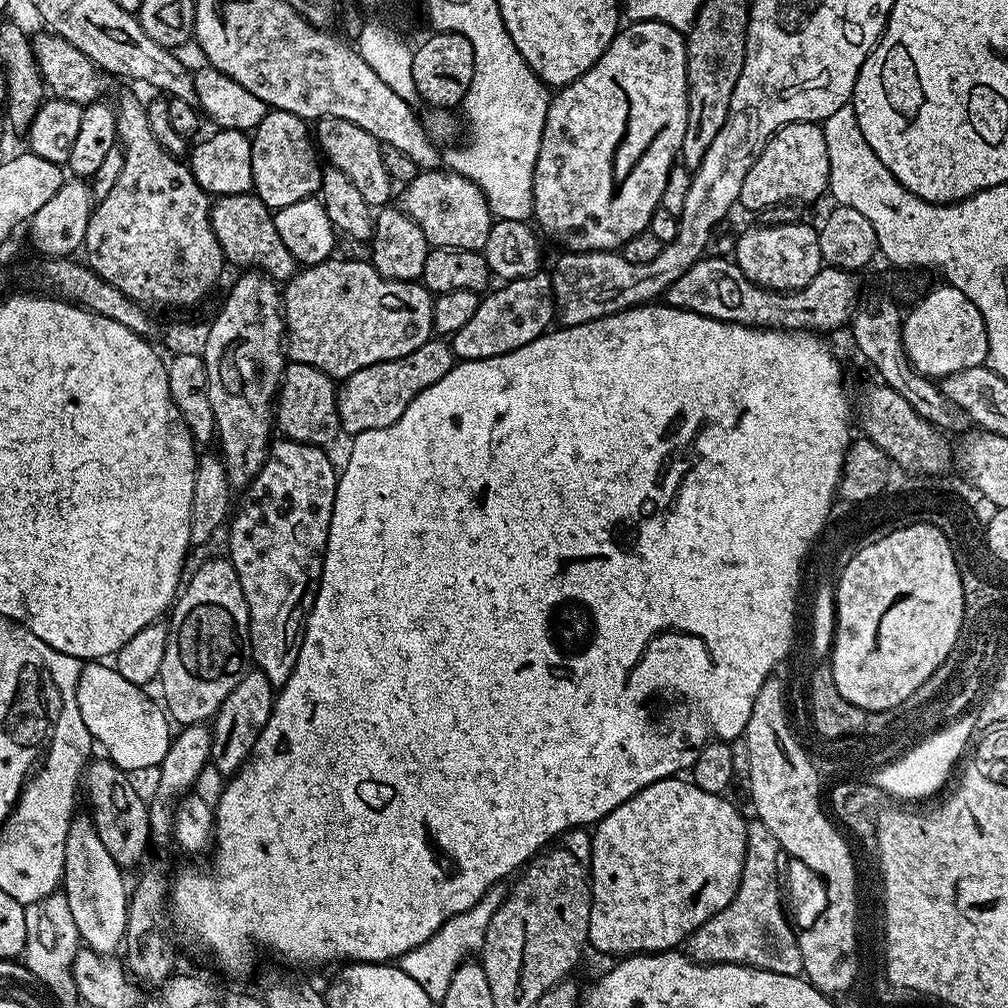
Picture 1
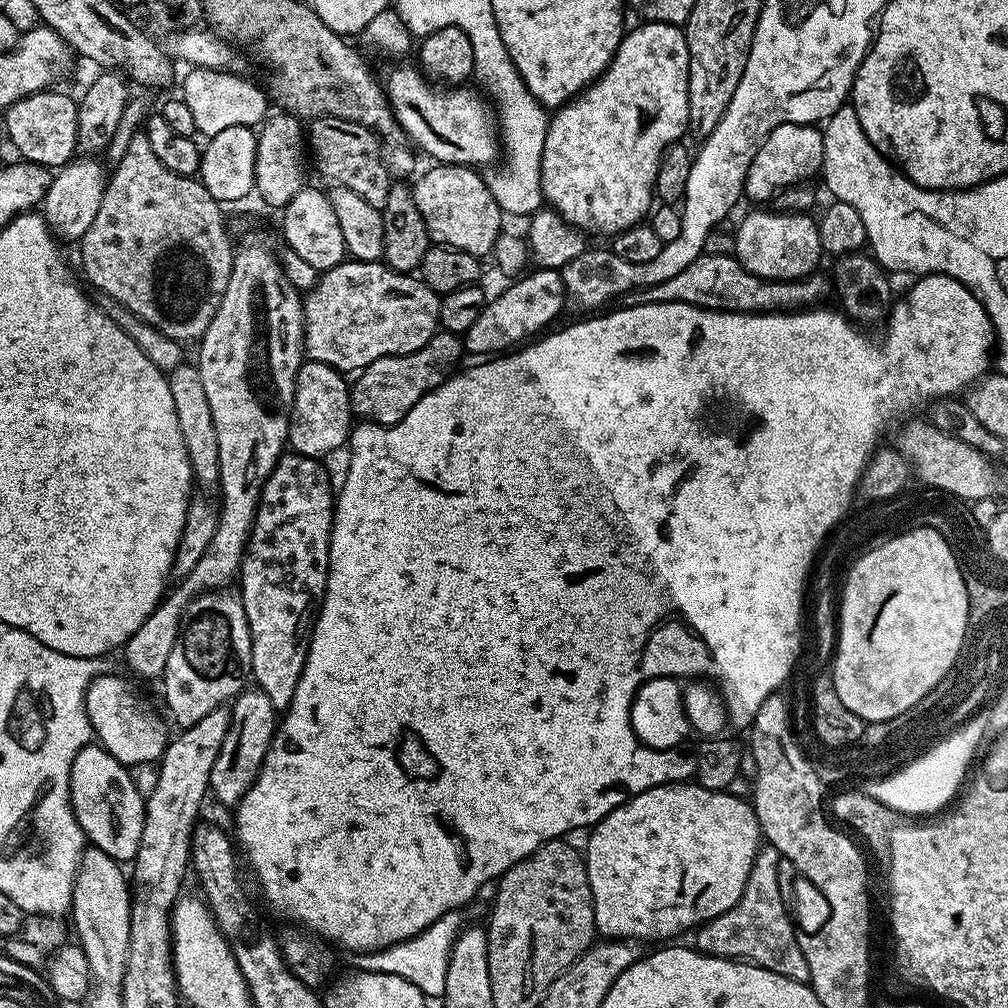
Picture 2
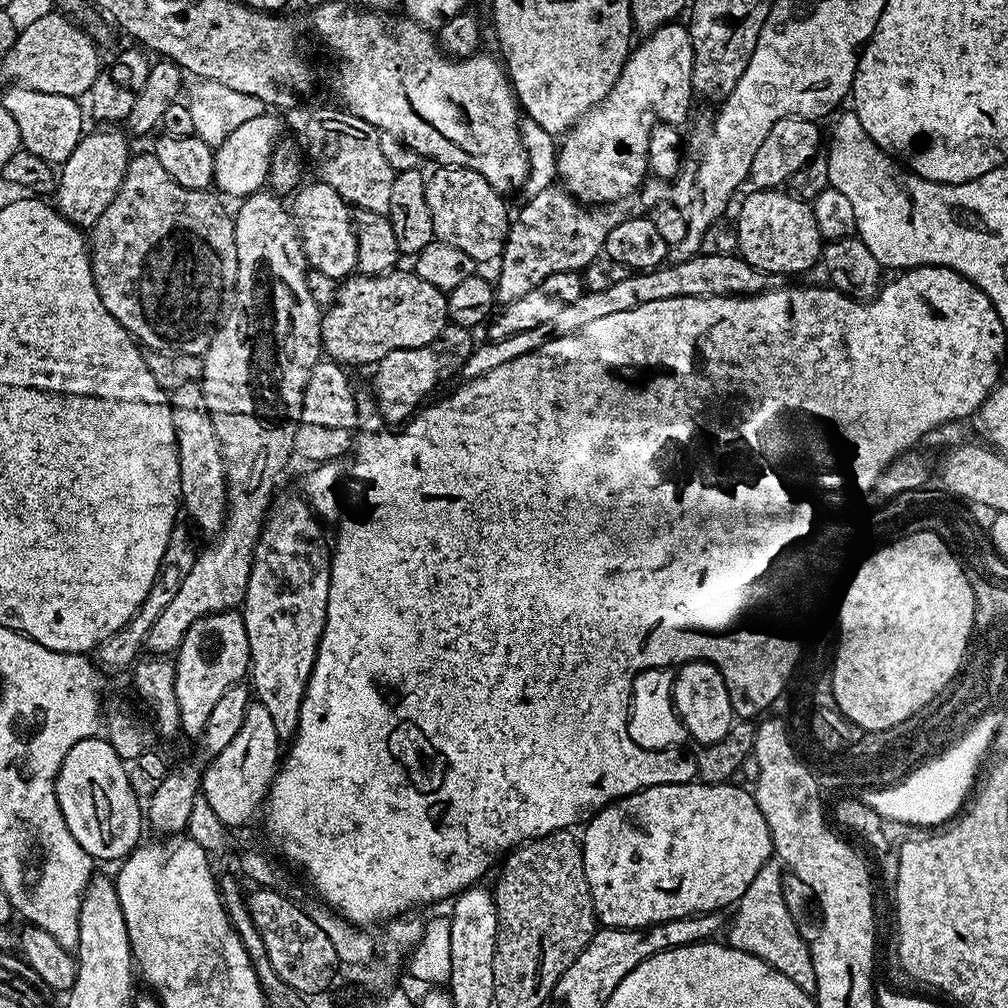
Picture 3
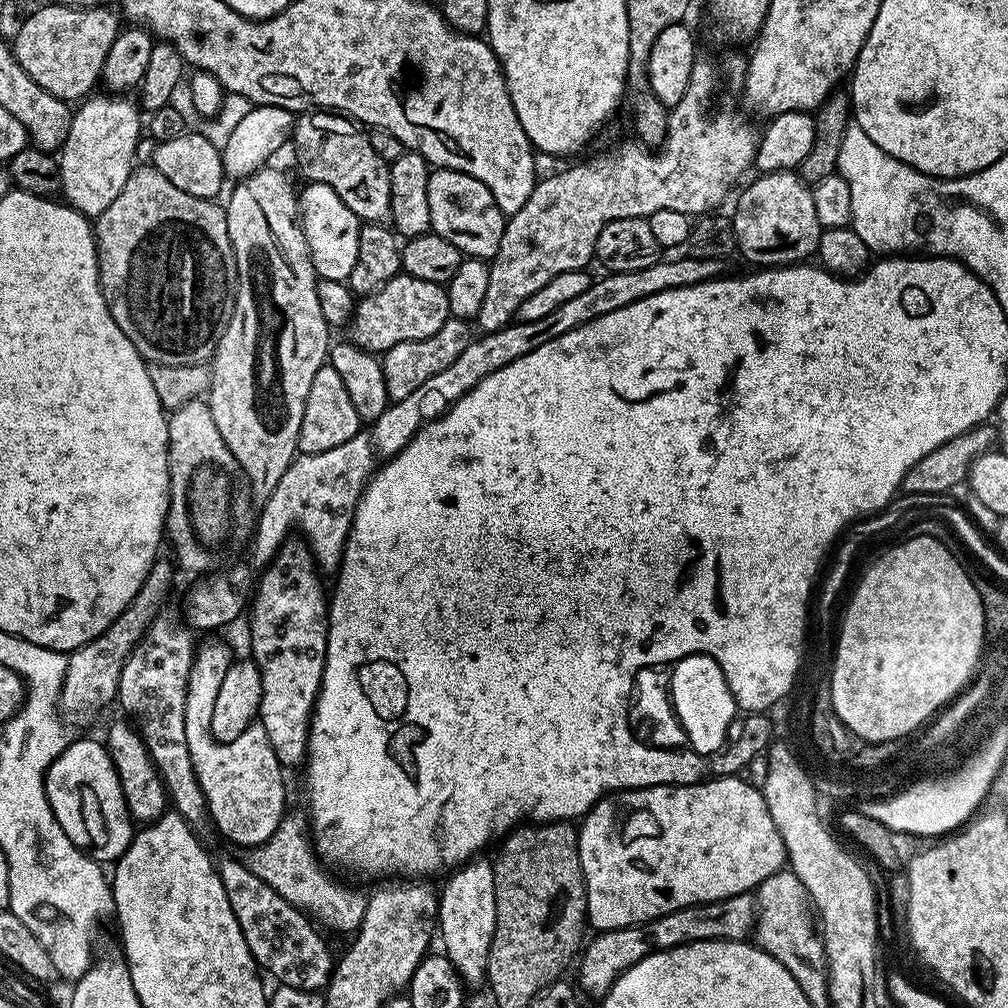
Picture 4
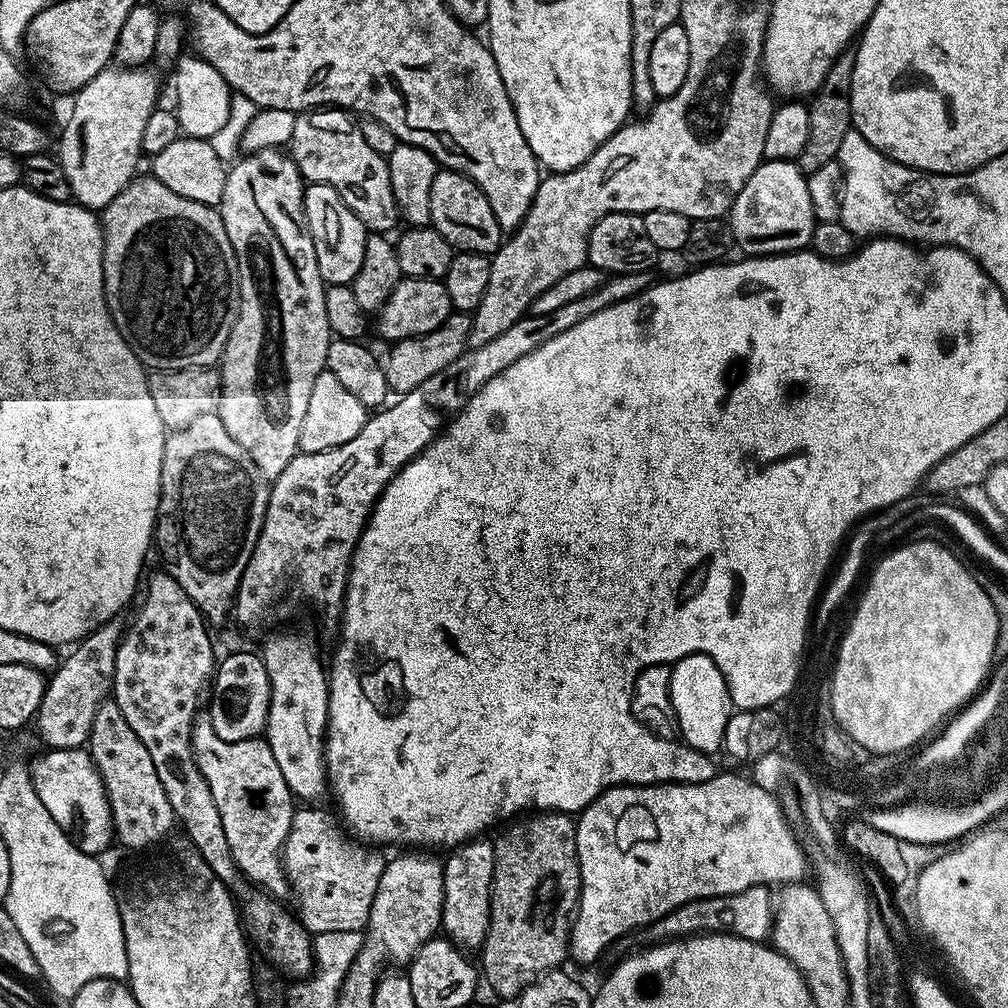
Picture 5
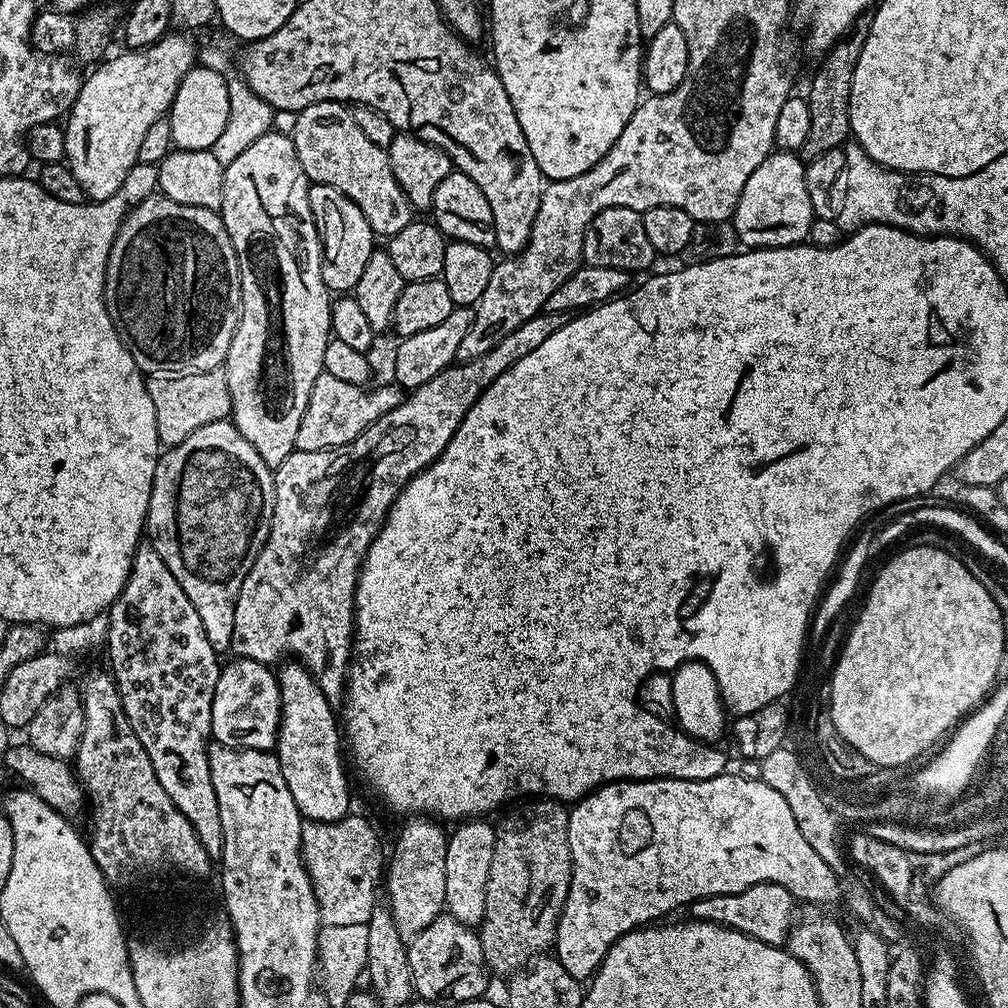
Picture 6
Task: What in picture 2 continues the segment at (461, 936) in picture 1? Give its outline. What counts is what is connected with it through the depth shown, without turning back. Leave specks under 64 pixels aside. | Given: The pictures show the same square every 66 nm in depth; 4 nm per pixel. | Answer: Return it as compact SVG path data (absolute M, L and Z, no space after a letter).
M459 911L448 912L414 938L404 940L400 944L392 944L389 948L381 948L379 952L361 955L359 967L370 972L400 975L406 981L412 982L418 990L424 992L426 997L443 997L446 986L446 970L450 962L452 947L456 937L460 935L466 924L460 915Z

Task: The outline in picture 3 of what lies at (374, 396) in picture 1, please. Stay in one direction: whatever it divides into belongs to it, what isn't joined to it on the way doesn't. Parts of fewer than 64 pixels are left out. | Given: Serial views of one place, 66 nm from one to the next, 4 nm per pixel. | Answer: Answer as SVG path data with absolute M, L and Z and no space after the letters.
M449 322L442 334L434 338L434 342L426 342L426 346L410 350L390 350L386 358L379 360L374 366L373 372L376 373L372 376L370 391L376 397L377 408L387 425L403 425L429 399L427 396L443 380L450 379L452 375L455 377L459 373L460 367L472 353L472 336L473 333L469 329Z

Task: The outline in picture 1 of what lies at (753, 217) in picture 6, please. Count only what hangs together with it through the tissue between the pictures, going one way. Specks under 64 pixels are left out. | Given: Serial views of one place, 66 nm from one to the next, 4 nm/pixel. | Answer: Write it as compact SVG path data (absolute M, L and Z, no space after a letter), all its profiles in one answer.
M810 224L755 226L741 231L736 237L734 259L742 274L746 274L746 278L758 286L779 292L793 292L806 286L806 282L810 282L810 278L814 278L814 274L818 274L824 264L818 246L820 233Z

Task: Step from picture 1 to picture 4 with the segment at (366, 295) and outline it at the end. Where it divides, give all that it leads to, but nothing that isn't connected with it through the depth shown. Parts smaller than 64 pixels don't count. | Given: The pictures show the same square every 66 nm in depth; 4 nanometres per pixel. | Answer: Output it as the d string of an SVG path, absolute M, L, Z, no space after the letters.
M401 274L386 282L377 292L363 297L355 305L351 339L357 347L367 352L383 354L398 346L398 342L430 338L430 334L442 330L449 318L445 285L422 282L422 278Z

